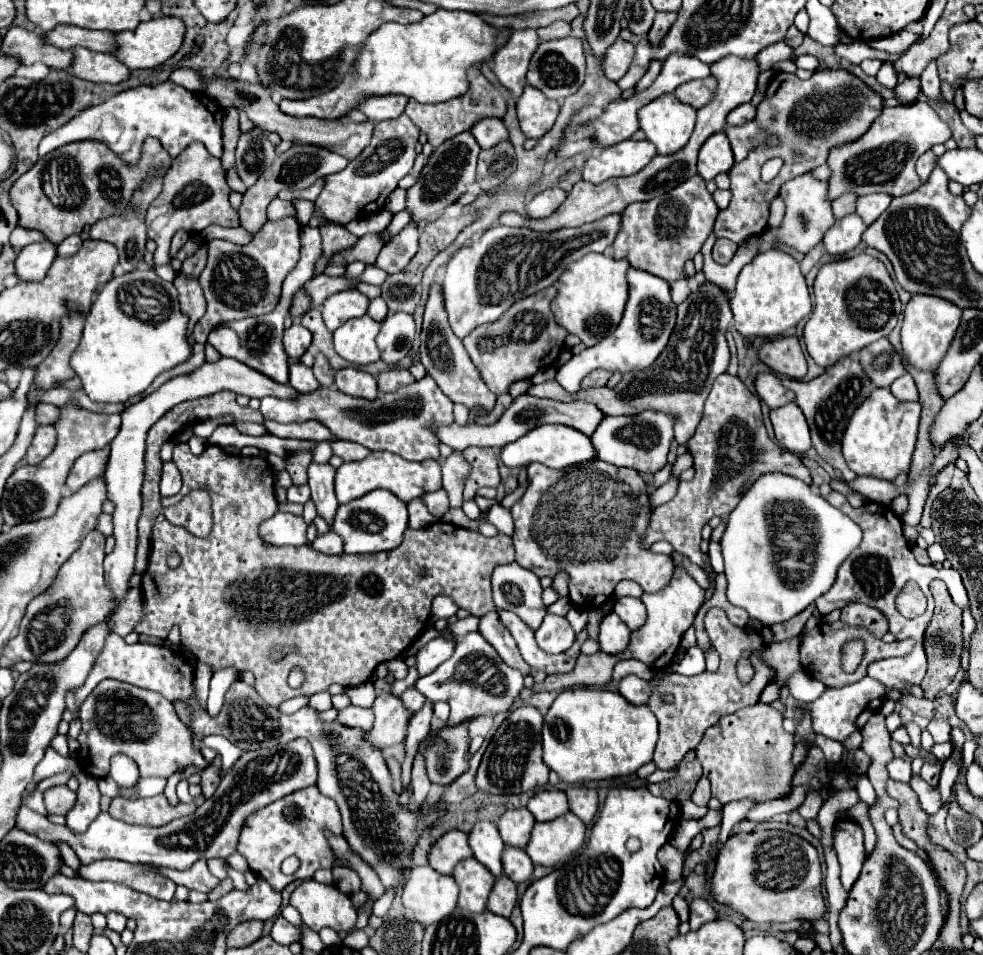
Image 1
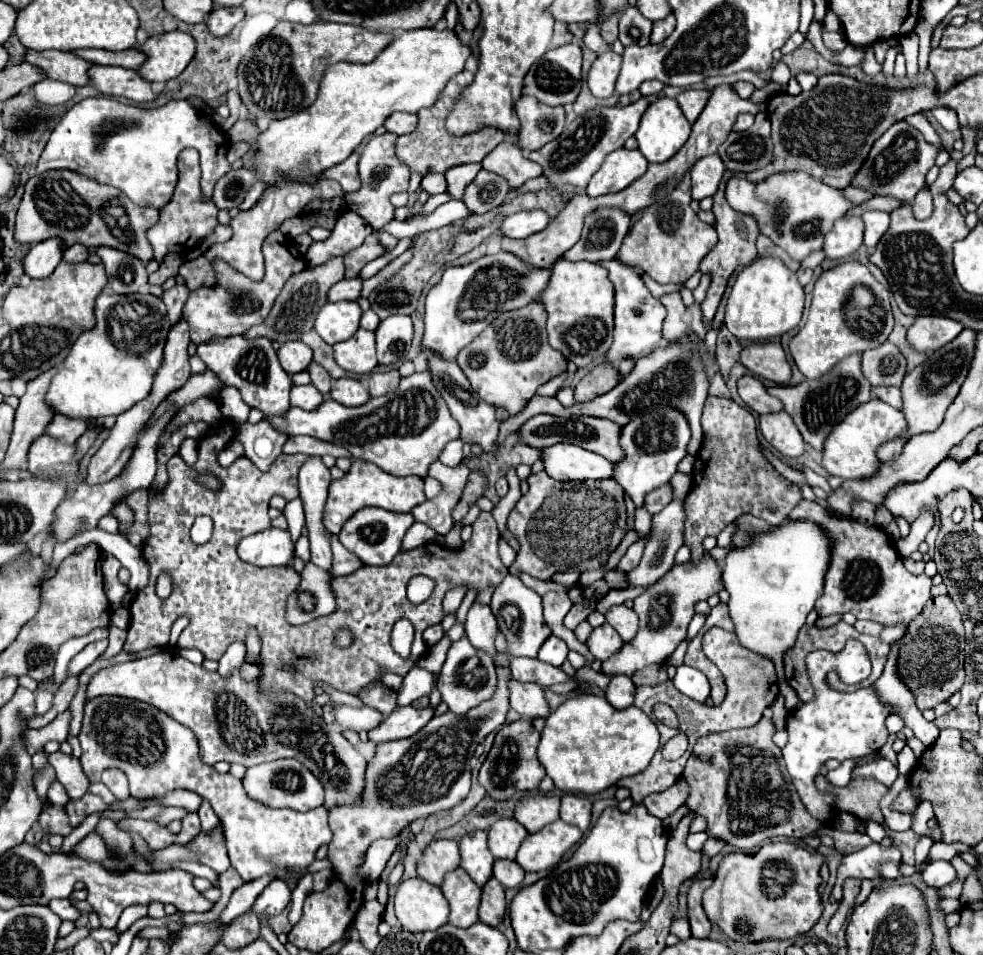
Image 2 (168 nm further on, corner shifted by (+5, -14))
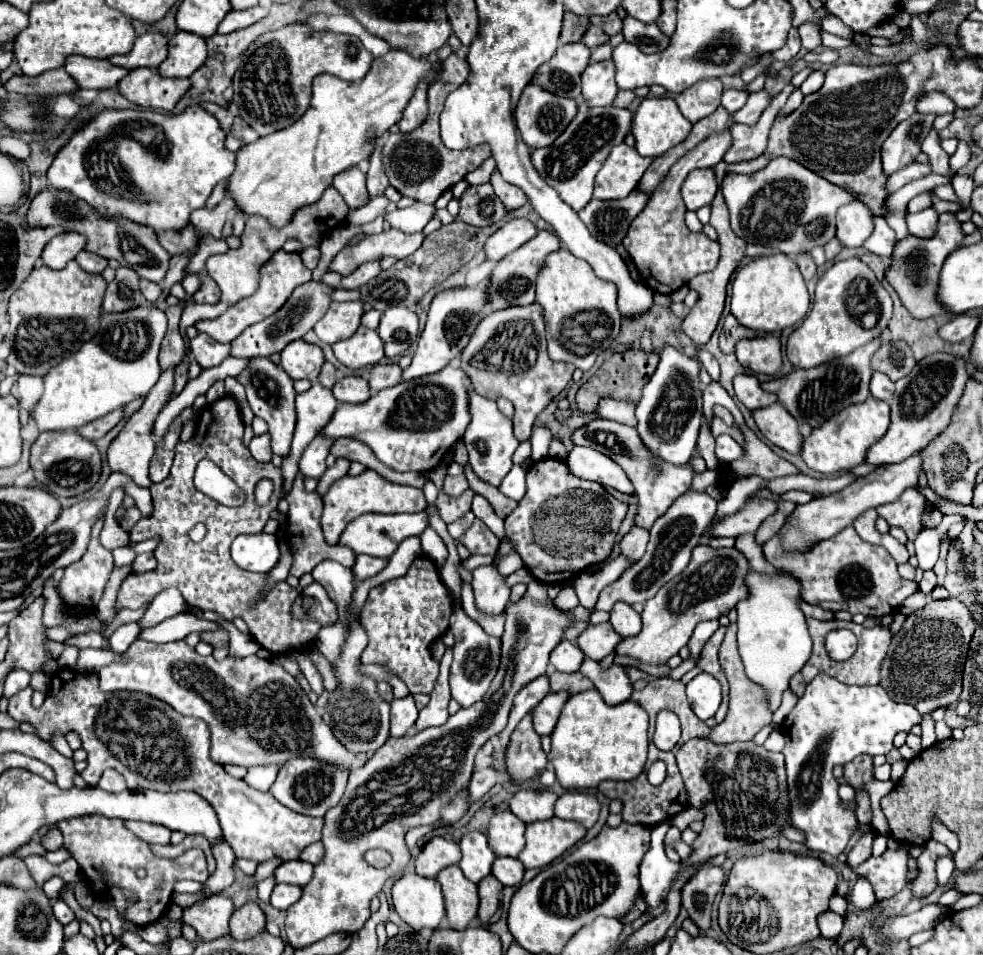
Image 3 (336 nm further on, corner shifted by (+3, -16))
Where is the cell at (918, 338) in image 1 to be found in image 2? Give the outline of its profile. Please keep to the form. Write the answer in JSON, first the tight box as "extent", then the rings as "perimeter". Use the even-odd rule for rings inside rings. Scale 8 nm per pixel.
{"extent":[906,316,964,352],"perimeter":[[[920,316],[914,320],[914,324],[908,328],[906,340],[916,352],[930,352],[938,350],[944,344],[952,342],[964,326],[952,318],[944,316]]]}

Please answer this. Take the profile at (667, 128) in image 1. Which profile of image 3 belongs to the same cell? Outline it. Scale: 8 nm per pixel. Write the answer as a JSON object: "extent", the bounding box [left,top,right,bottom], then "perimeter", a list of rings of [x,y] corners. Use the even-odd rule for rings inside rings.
{"extent":[632,98,692,158],"perimeter":[[[644,98],[632,118],[632,134],[640,156],[656,158],[680,144],[692,124],[682,116],[674,98]]]}

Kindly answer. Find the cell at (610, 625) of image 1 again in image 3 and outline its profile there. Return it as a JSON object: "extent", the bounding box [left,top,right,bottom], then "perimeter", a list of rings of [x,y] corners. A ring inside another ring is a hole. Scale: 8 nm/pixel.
{"extent":[578,622,622,660],"perimeter":[[[610,622],[604,624],[588,624],[588,628],[578,636],[578,646],[586,654],[586,658],[602,660],[608,656],[622,638],[614,632]]]}

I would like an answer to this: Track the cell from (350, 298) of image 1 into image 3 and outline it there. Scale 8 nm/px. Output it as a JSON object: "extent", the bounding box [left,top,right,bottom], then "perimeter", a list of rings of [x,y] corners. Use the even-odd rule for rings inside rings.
{"extent":[314,300,364,344],"perimeter":[[[360,300],[358,302],[332,302],[328,312],[316,322],[314,332],[318,334],[322,342],[328,342],[328,344],[346,340],[358,330],[362,314],[364,310],[362,310]]]}

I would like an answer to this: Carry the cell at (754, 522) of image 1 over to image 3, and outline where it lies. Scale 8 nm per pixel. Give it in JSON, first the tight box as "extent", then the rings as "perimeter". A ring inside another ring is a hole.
{"extent":[736,572,812,710],"perimeter":[[[750,572],[746,578],[750,598],[736,606],[738,610],[738,650],[746,668],[746,676],[764,688],[768,706],[778,710],[782,692],[788,688],[790,678],[800,672],[812,654],[812,640],[806,628],[806,618],[798,606],[800,584],[792,576],[776,574],[774,578]]]}

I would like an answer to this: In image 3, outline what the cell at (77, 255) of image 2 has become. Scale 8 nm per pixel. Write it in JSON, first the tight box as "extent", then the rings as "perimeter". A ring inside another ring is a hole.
{"extent":[76,250,108,274],"perimeter":[[[82,250],[78,256],[76,256],[76,262],[90,274],[102,274],[102,270],[108,266],[108,260],[102,258],[102,256],[96,256],[92,252],[86,252]]]}

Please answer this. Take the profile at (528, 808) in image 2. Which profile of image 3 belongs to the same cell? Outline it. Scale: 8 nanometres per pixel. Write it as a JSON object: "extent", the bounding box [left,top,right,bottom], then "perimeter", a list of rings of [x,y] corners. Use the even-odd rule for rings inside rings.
{"extent":[510,790,558,822],"perimeter":[[[520,790],[510,798],[510,810],[522,822],[550,820],[554,816],[554,804],[558,796],[550,790]]]}

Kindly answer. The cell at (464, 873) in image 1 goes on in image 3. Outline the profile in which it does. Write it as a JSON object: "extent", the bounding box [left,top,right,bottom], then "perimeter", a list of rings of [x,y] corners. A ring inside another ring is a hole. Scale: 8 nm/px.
{"extent":[436,866,478,930],"perimeter":[[[458,866],[444,868],[436,880],[442,884],[446,918],[452,930],[464,930],[476,922],[478,912],[478,888],[470,882]]]}

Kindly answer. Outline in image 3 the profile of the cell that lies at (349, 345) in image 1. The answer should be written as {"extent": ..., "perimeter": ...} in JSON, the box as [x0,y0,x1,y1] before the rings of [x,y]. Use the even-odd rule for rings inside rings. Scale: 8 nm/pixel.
{"extent":[332,326,384,368],"perimeter":[[[360,326],[354,336],[332,346],[336,358],[348,368],[374,366],[384,358],[384,344],[376,330]]]}

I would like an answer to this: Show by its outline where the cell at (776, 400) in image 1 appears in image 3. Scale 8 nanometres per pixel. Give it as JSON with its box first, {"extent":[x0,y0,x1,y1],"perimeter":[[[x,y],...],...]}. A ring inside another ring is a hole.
{"extent":[734,374,778,410],"perimeter":[[[738,374],[734,378],[734,392],[736,392],[736,398],[748,410],[762,408],[762,406],[774,404],[778,400],[772,392],[766,392],[766,390],[760,388],[760,382],[758,382],[758,378],[754,374]]]}

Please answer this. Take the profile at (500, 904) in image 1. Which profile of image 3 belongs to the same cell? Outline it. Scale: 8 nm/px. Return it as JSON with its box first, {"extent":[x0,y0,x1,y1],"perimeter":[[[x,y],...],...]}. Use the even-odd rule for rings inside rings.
{"extent":[478,874,502,924],"perimeter":[[[490,874],[478,882],[478,896],[480,896],[480,908],[478,908],[478,920],[482,924],[490,924],[496,912],[500,910],[500,898],[502,898],[502,884]]]}

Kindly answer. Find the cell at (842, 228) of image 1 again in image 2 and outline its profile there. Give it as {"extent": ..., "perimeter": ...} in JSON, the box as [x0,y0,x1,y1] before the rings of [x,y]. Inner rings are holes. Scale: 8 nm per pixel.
{"extent":[824,218,864,260],"perimeter":[[[840,218],[824,238],[824,254],[830,260],[848,258],[862,246],[864,222],[860,218]]]}

